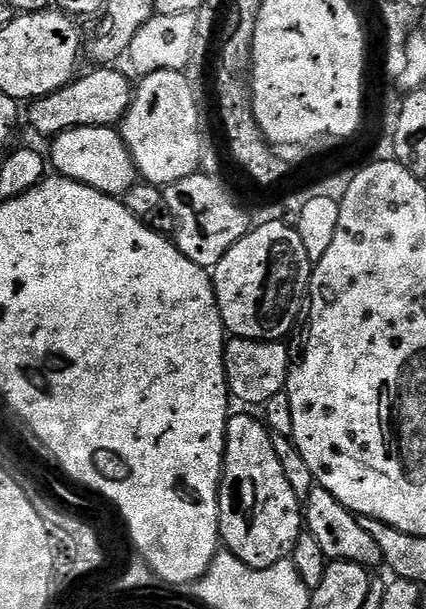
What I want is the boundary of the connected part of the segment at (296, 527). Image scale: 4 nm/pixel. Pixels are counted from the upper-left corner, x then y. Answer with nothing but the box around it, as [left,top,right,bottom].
[219,411,305,569]

